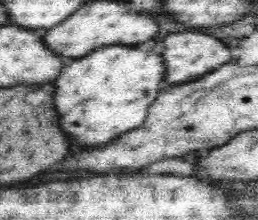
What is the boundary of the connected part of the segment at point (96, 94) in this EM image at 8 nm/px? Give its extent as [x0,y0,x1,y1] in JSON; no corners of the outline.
[55,45,163,146]

